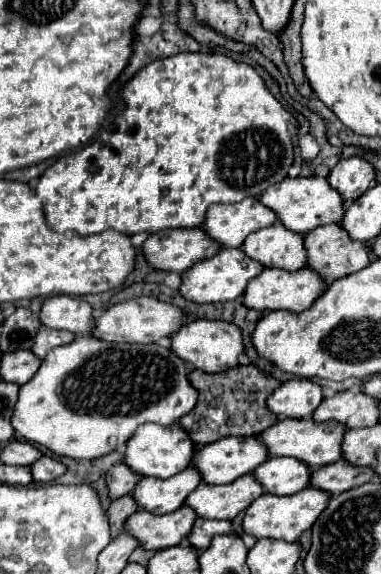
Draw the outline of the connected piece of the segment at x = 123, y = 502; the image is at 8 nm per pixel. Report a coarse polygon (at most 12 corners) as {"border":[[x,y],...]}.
{"border":[[119,497],[107,509],[111,535],[139,511],[133,497]]}

